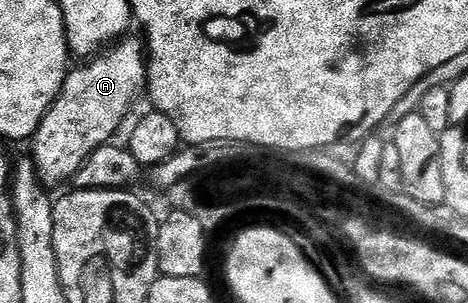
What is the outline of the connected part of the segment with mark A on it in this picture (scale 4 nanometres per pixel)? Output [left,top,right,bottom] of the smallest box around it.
[30,33,146,185]

